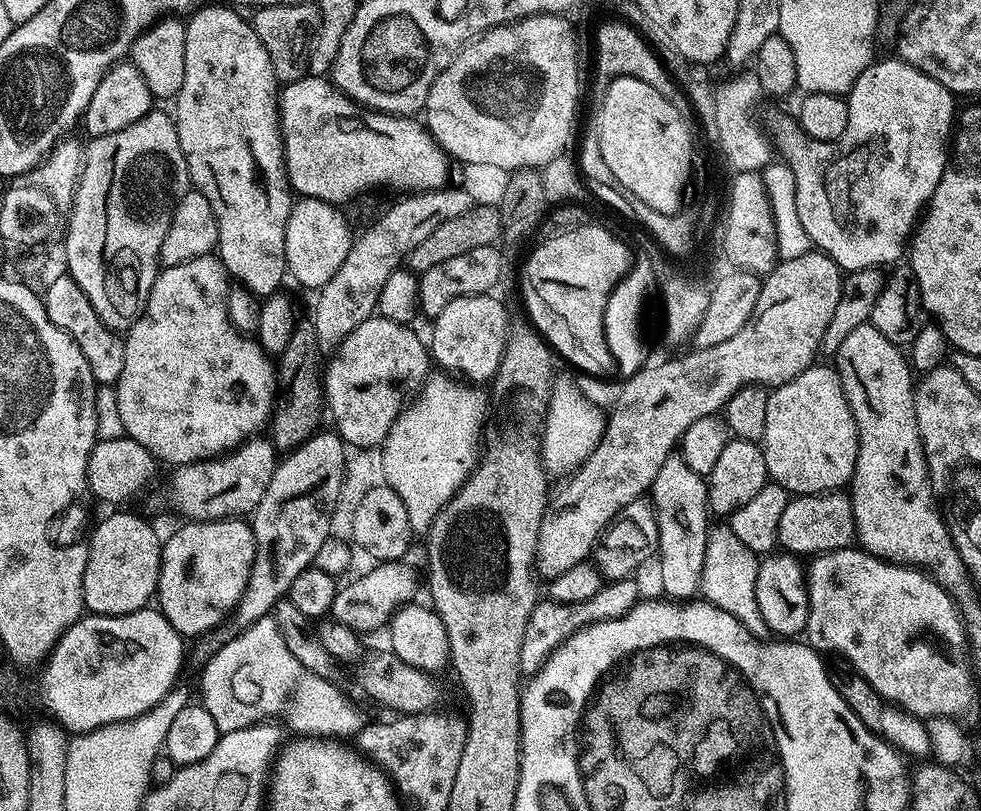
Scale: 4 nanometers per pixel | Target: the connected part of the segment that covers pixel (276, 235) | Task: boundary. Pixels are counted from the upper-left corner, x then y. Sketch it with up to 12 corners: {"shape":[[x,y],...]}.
{"shape":[[232,8],[187,17],[174,101],[229,277],[286,280],[278,81]]}

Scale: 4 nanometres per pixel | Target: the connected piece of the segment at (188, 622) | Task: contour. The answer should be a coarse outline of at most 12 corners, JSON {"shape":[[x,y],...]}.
{"shape":[[247,519],[184,522],[160,549],[158,611],[218,628],[246,590]]}

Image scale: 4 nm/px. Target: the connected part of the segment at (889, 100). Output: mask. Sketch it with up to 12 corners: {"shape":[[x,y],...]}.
{"shape":[[899,58],[846,130],[766,132],[811,243],[895,265],[949,162],[958,100]]}

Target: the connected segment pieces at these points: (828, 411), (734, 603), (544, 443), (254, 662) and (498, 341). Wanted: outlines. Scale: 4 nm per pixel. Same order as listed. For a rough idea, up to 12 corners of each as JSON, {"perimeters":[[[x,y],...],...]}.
{"perimeters":[[[835,367],[769,391],[762,447],[790,494],[851,481],[858,434]],[[727,523],[709,527],[699,595],[755,636],[757,553]],[[557,379],[544,415],[540,456],[567,477],[598,446],[600,409]],[[271,618],[207,657],[221,734],[284,715],[301,737],[355,737],[364,712],[286,650]],[[496,294],[454,298],[431,321],[431,359],[491,381],[510,318]]]}

